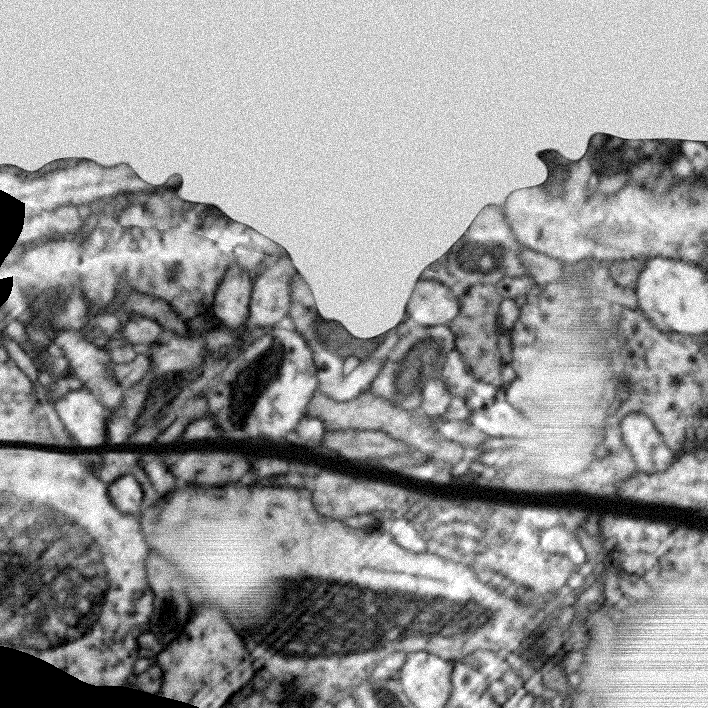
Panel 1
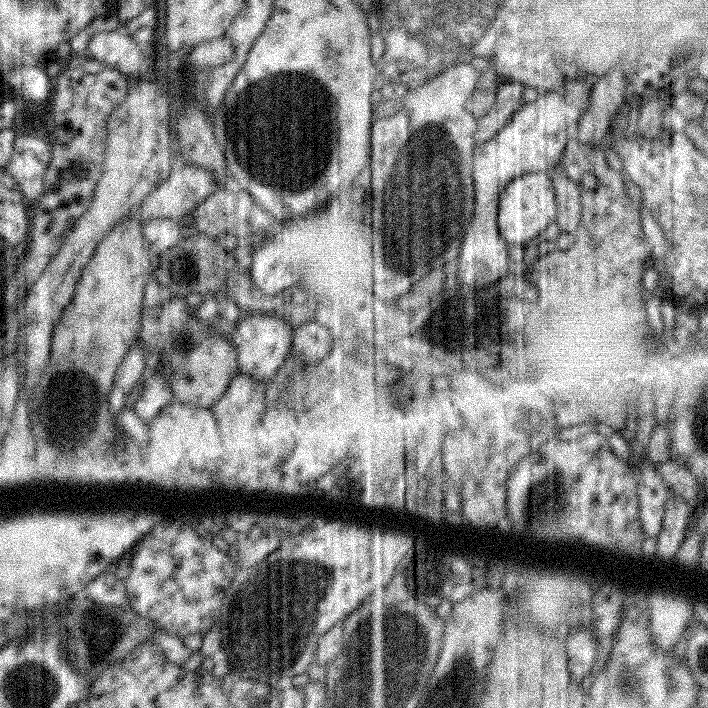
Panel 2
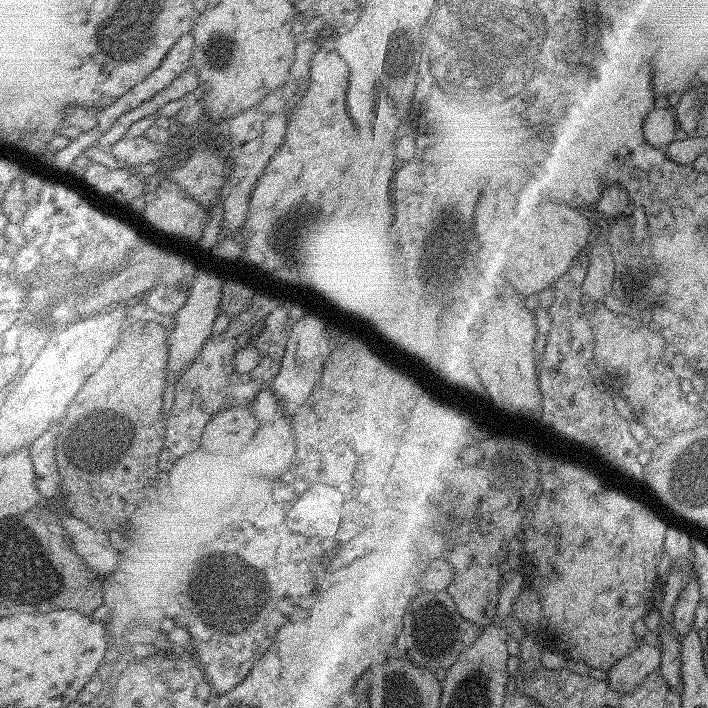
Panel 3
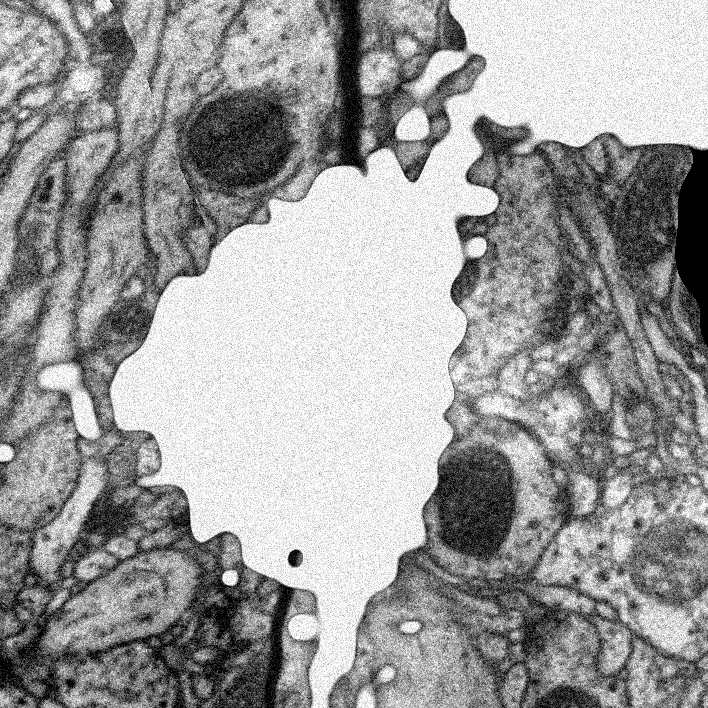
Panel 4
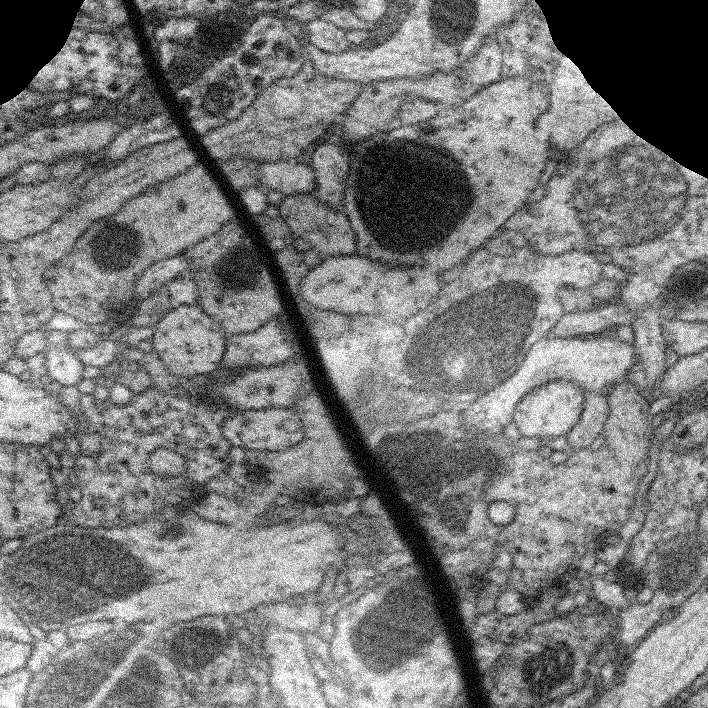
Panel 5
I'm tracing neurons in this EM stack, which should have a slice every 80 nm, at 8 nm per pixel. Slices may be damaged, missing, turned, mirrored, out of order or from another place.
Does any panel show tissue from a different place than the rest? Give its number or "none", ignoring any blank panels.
1

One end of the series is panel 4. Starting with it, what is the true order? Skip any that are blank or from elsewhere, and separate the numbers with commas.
4, 5, 2, 3

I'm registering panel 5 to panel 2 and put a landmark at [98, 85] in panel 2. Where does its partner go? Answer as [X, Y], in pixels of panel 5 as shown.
[289, 50]

